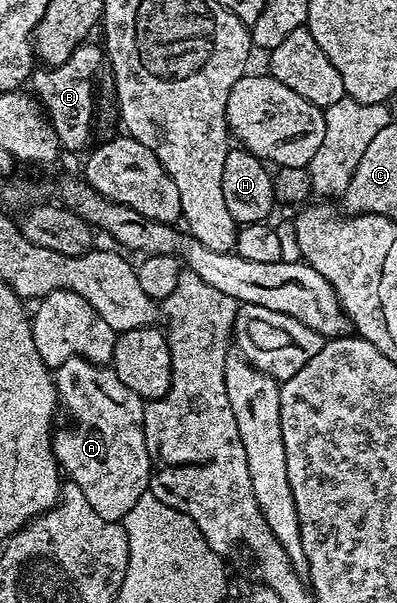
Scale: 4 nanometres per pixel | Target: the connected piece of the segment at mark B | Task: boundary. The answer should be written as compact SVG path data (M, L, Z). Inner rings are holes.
M85 40L65 63L33 69L30 90L52 122L61 147L65 151L80 150L92 138L92 117L96 114L96 86L92 77L100 70L106 54L92 40Z

